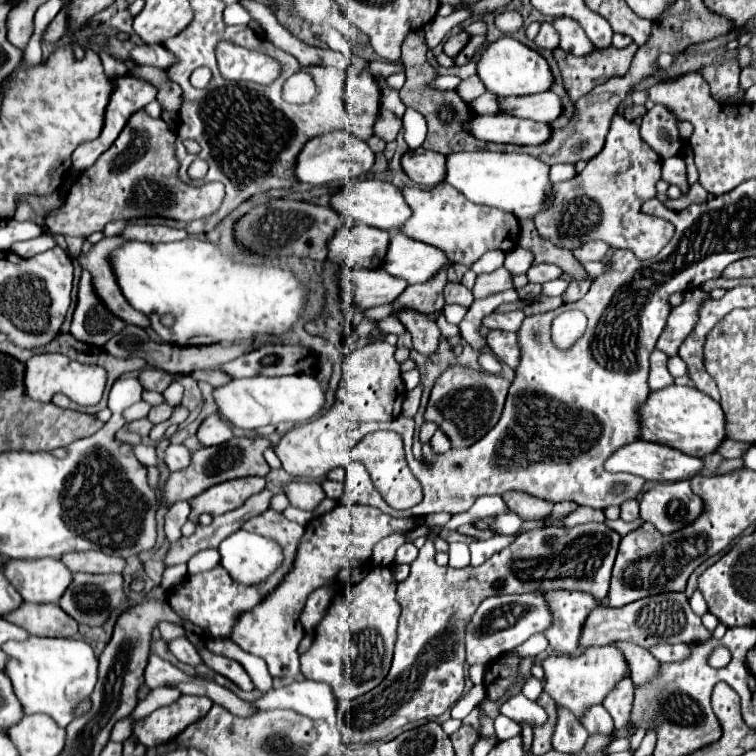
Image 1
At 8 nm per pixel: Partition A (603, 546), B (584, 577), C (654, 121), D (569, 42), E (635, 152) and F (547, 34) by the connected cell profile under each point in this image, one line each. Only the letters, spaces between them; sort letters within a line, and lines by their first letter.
A B
C
D
E
F

